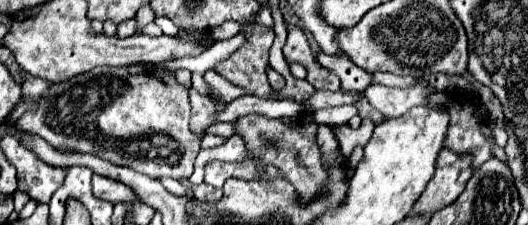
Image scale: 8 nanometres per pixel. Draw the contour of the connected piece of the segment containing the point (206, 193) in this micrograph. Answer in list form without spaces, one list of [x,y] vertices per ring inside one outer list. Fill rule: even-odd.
[[[188,178],[181,179],[179,181],[187,189],[193,191],[194,197],[197,200],[204,202],[218,201],[223,196],[222,189],[211,187],[210,185],[207,185],[205,183],[201,183],[199,185],[193,185],[190,183]]]

